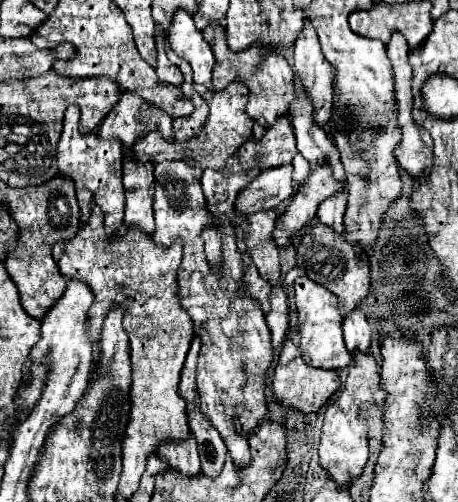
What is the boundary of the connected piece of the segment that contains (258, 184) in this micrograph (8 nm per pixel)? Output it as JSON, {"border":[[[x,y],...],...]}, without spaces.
{"border":[[[292,165],[266,169],[238,195],[238,211],[252,215],[262,209],[276,209],[294,195],[292,187]]]}

